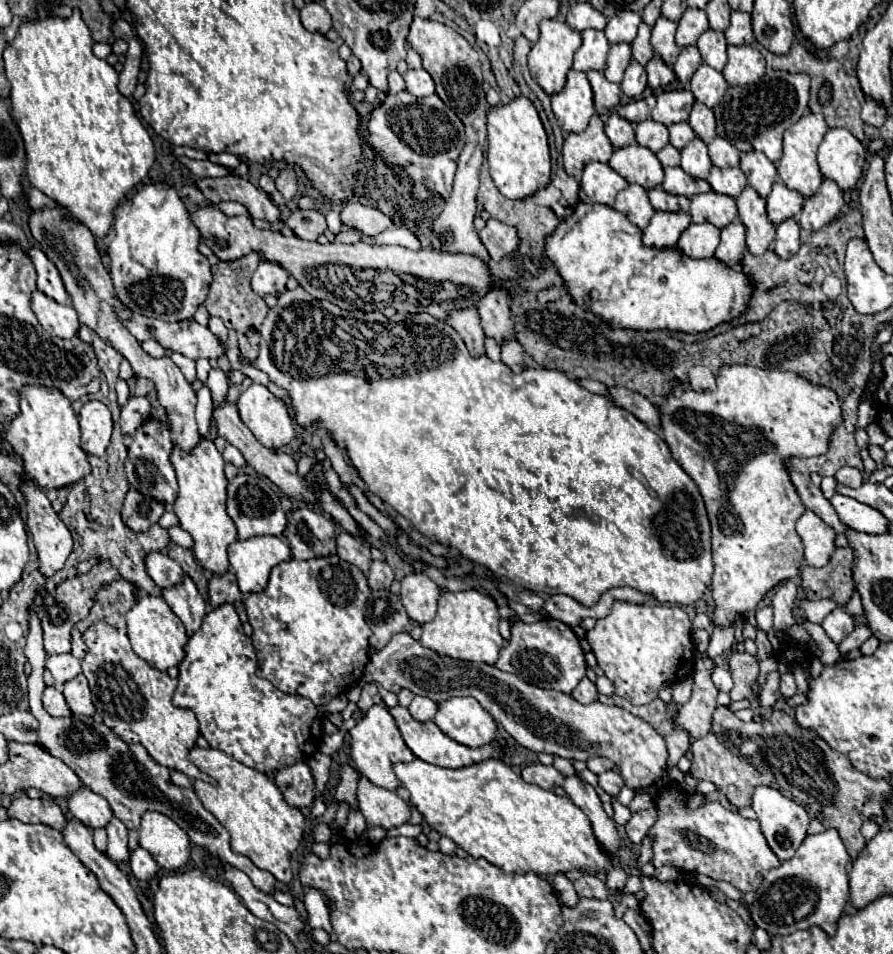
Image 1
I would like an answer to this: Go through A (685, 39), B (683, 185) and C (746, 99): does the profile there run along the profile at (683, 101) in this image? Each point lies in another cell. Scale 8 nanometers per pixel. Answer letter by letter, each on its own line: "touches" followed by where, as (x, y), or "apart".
A: apart
B: apart
C: apart

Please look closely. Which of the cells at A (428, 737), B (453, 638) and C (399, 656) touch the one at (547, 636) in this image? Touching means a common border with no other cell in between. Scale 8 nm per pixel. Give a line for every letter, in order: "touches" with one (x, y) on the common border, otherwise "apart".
A: apart
B: touches (498, 656)
C: touches (530, 682)

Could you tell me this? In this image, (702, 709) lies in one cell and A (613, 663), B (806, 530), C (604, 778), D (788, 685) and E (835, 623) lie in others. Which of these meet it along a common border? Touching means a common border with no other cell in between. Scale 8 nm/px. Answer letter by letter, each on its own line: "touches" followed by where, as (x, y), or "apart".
A: touches (693, 665)
B: apart
C: apart
D: apart
E: apart

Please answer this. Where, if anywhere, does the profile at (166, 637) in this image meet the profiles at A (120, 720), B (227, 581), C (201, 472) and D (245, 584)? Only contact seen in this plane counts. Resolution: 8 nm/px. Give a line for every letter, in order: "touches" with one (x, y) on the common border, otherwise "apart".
A: touches (143, 658)
B: apart
C: apart
D: apart

